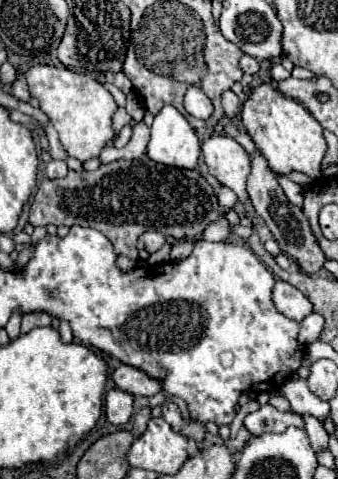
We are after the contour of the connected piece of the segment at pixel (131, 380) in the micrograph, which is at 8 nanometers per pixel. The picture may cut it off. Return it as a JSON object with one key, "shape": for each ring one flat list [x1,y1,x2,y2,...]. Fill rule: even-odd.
{"shape":[[121,365,113,371,113,383,121,389,127,391,131,395,143,395,143,397,151,397,157,395,161,391,161,381,153,379,151,375,145,375,145,371,137,369,137,367,129,367,129,365]]}

